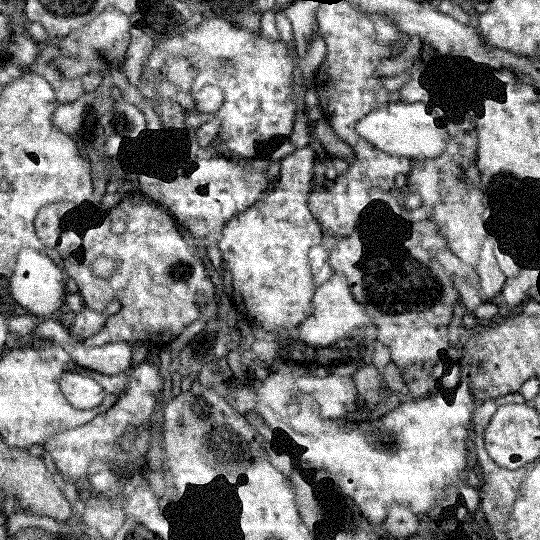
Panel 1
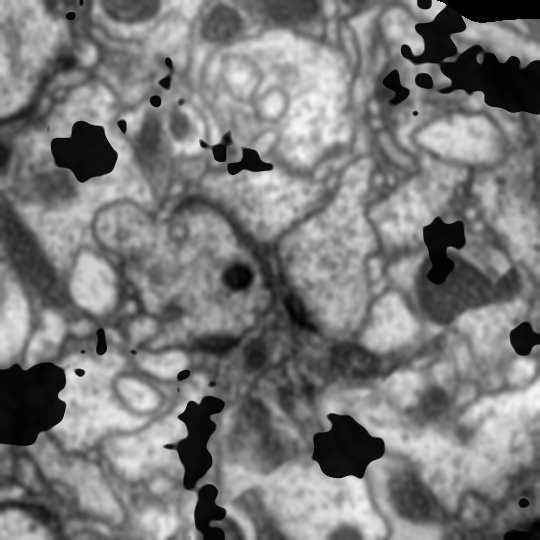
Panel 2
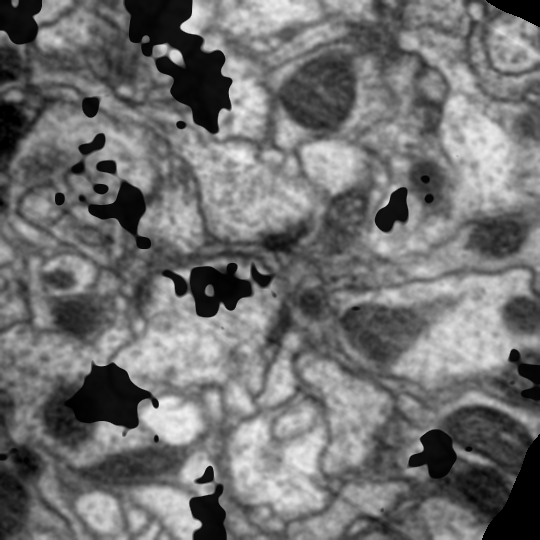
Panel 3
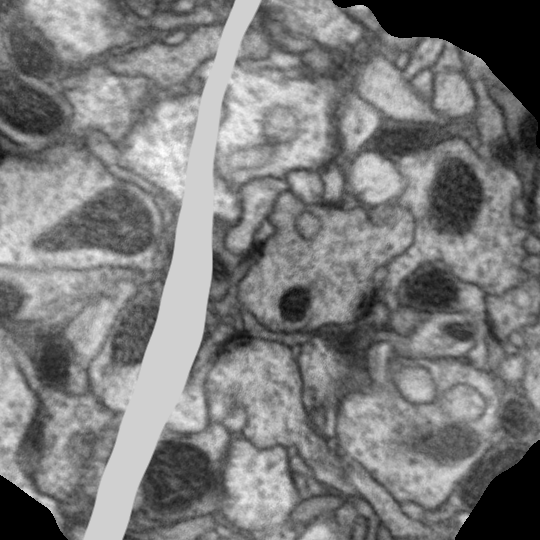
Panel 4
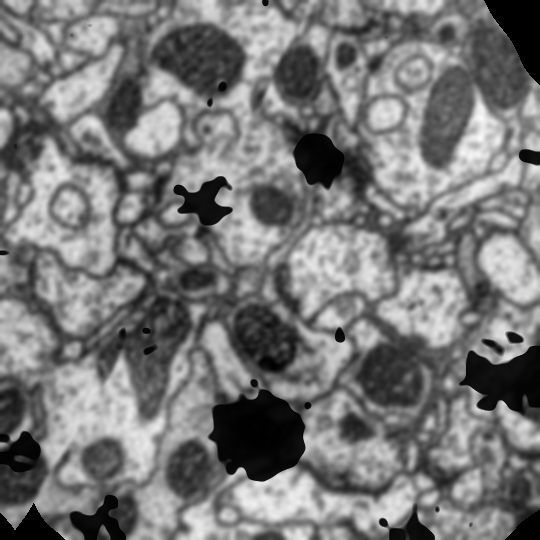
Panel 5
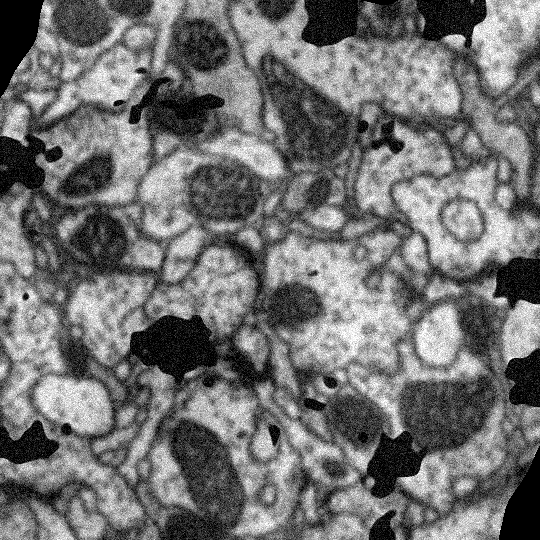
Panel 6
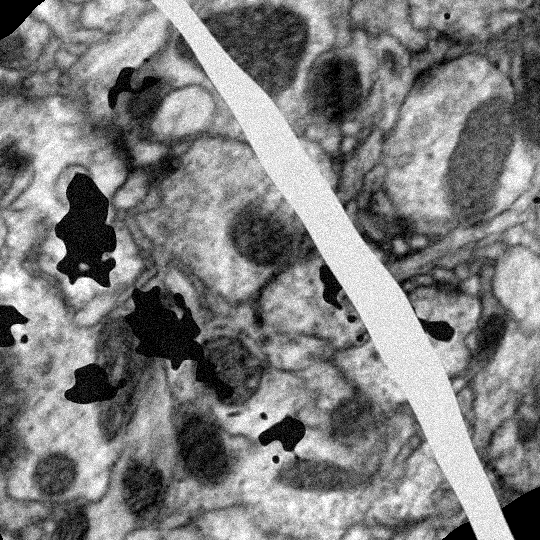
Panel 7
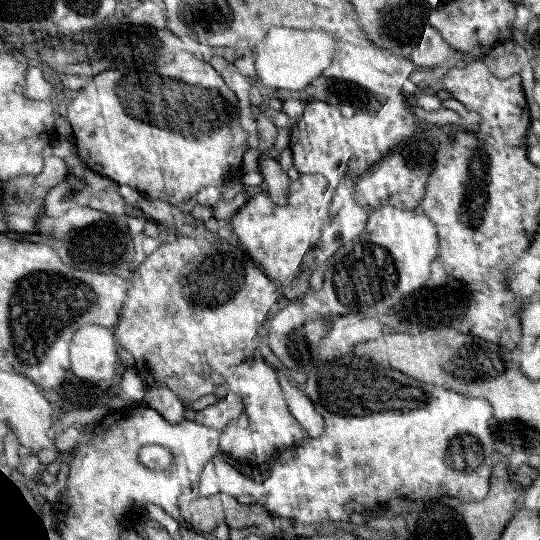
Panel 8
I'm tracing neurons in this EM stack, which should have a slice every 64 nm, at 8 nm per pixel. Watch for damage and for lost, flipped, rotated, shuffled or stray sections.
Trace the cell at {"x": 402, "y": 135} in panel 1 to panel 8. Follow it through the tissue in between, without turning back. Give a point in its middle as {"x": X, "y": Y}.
{"x": 288, "y": 58}

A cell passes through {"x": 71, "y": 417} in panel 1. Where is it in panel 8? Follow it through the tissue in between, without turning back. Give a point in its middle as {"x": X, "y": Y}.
{"x": 108, "y": 484}

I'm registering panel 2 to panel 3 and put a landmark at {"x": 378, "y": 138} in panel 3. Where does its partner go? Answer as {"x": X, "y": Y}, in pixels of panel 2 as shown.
{"x": 451, "y": 343}

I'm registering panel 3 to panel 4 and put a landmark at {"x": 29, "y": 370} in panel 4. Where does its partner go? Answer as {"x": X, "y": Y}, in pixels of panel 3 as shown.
{"x": 450, "y": 175}

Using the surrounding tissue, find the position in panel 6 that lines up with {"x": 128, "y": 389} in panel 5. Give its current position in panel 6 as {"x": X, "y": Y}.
{"x": 296, "y": 68}

